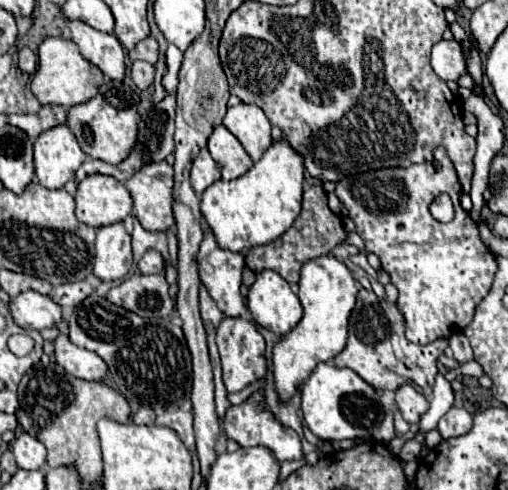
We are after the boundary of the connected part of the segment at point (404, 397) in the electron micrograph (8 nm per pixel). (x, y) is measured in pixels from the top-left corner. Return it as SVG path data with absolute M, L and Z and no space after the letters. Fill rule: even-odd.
M403 384L401 388L397 388L395 400L397 400L399 412L409 424L417 424L421 416L429 410L429 402L425 400L425 396L419 390L415 390L411 384Z

